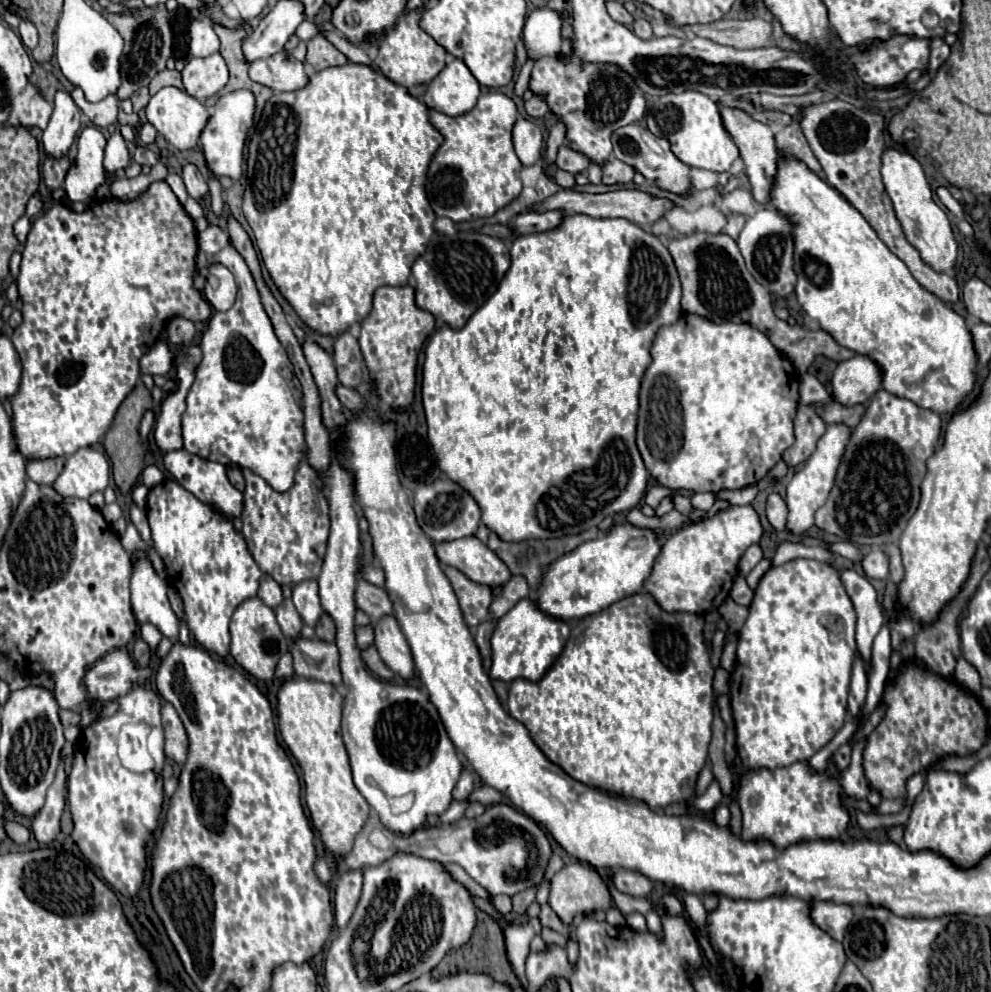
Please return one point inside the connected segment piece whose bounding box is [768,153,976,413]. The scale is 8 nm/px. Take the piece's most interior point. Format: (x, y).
(849, 281)

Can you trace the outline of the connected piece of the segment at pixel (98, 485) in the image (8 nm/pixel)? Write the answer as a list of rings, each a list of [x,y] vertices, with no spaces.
[[[84,447],[72,453],[52,489],[62,497],[88,499],[96,491],[104,491],[110,481],[110,465],[104,453]]]

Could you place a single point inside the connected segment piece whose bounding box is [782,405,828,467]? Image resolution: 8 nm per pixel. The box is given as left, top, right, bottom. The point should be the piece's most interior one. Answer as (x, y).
(808, 426)

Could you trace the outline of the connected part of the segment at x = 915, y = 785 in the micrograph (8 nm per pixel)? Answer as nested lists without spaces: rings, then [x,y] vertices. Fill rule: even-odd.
[[[923,771],[920,773],[916,773],[908,779],[906,782],[906,790],[907,790],[907,804],[910,805],[914,801],[915,797],[922,791],[924,786],[924,781],[926,780],[927,772]]]

